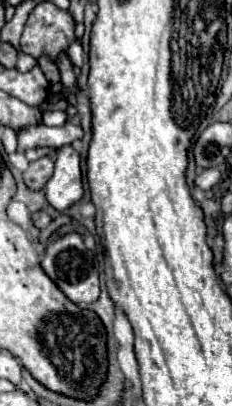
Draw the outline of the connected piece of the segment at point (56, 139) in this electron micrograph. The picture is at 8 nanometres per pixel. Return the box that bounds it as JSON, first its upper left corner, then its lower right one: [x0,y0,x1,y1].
[18,123,84,151]

